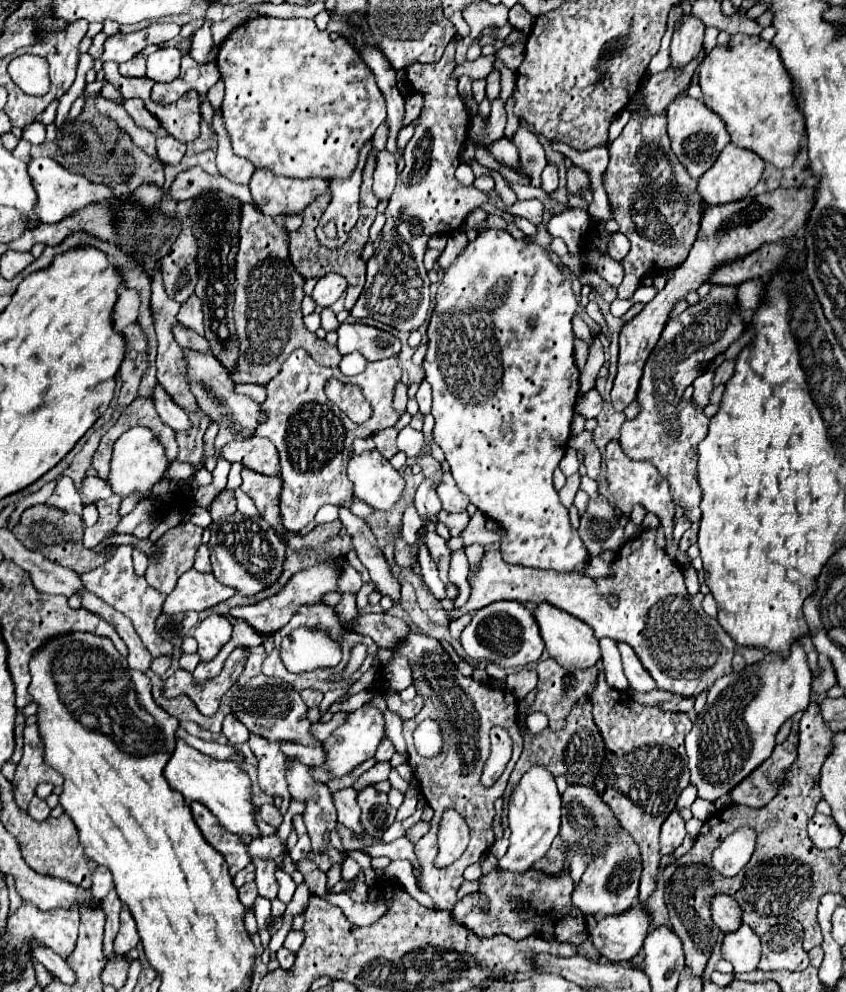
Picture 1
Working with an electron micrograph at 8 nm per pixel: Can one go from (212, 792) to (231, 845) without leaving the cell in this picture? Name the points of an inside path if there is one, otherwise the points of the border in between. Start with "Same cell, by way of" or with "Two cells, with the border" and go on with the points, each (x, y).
Two cells, with the border (189, 803), (196, 801), (204, 804), (228, 832), (241, 837)

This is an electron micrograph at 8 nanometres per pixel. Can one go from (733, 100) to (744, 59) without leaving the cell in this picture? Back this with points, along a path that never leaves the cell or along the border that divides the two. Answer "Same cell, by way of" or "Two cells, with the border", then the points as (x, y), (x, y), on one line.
Same cell, by way of (733, 80)

